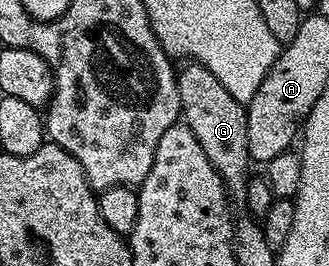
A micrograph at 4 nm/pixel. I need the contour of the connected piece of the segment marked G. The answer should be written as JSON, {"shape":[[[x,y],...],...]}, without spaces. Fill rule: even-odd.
{"shape":[[[188,62],[185,65],[185,68],[181,67],[176,74],[182,123],[188,127],[190,134],[194,134],[194,138],[198,138],[198,144],[205,151],[206,158],[210,158],[210,164],[218,170],[218,174],[224,183],[224,191],[228,193],[233,201],[243,202],[246,198],[246,190],[250,179],[250,171],[248,172],[248,164],[250,165],[248,114],[245,105],[238,103],[234,94],[230,94],[230,90],[226,90],[226,86],[222,86],[222,82],[218,82],[218,78],[214,78],[214,74],[210,74],[210,70],[206,70],[204,66],[195,62]]]}

